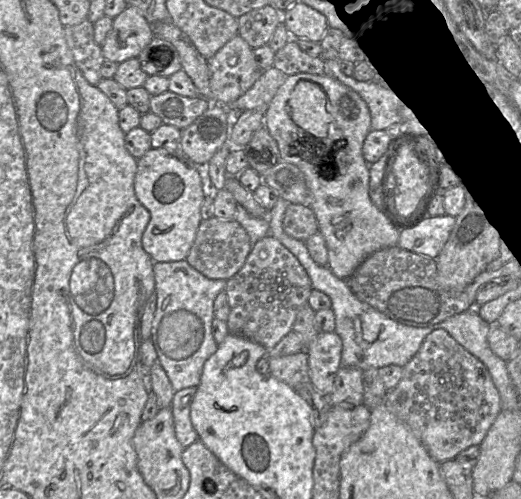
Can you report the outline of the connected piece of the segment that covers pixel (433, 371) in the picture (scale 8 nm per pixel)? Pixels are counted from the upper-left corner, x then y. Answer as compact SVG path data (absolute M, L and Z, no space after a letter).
M435 330L425 338L415 356L405 366L403 366L402 377L399 383L394 389L387 391L385 395L385 405L389 412L395 415L407 428L409 428L409 430L425 446L430 456L438 463L455 459L461 451L471 446L479 446L501 411L500 395L486 366L478 358L473 356L459 343L457 343L444 330Z

